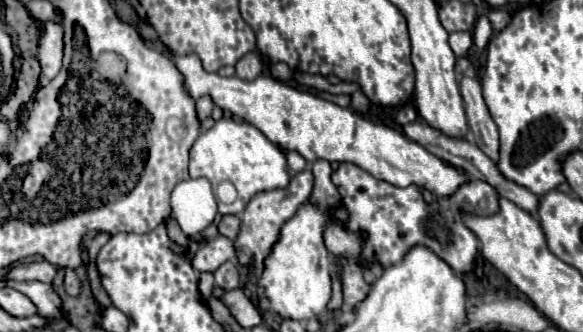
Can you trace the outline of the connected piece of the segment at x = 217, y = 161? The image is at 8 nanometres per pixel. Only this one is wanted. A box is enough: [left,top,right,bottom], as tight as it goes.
[190,119,290,215]

